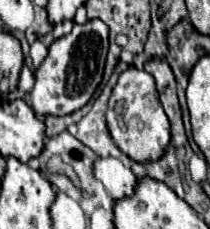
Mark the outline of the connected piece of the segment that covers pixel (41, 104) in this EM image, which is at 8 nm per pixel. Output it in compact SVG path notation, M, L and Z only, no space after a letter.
M88 20L86 24L74 24L72 32L54 40L48 48L48 56L36 70L36 84L30 92L32 110L40 116L66 116L80 110L96 92L102 82L104 62L108 54L108 26L102 20Z

